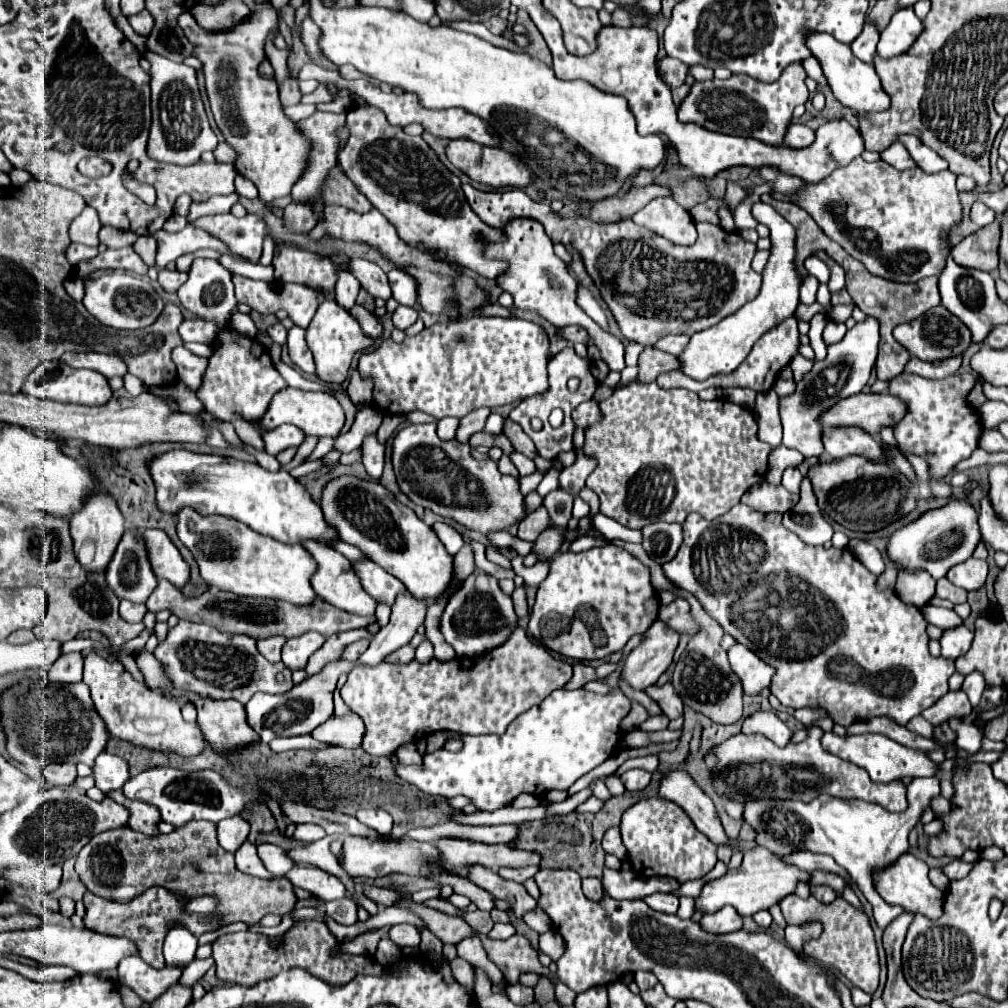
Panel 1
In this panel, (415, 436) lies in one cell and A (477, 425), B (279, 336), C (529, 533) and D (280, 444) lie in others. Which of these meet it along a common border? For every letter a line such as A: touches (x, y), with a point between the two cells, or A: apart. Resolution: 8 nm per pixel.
A: touches (461, 441)
B: apart
C: touches (524, 518)
D: apart

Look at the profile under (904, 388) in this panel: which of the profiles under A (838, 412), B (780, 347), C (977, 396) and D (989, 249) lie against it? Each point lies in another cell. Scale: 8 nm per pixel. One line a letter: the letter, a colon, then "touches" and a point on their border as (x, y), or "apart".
A: touches (903, 402)
B: apart
C: touches (967, 397)
D: apart

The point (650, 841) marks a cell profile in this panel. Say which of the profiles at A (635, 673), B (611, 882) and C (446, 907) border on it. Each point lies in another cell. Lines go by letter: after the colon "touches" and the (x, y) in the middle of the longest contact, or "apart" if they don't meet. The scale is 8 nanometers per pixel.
A: apart
B: touches (655, 876)
C: apart

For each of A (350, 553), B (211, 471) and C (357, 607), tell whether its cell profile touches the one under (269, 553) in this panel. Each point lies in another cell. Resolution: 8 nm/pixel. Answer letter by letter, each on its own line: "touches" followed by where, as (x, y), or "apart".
A: apart
B: touches (239, 522)
C: touches (315, 568)

